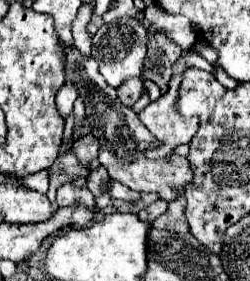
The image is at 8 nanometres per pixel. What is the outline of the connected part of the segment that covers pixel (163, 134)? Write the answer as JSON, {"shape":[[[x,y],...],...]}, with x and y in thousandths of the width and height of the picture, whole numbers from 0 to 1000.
{"shape":[[[696,260],[680,288],[672,331],[656,331],[632,359],[576,381],[576,395],[552,409],[568,438],[592,452],[592,466],[648,509],[632,530],[600,530],[584,552],[608,559],[656,559],[688,544],[712,516],[760,509],[776,473],[792,466],[792,416],[736,423],[712,402],[704,359],[712,359],[712,317],[728,295],[728,260]]]}

